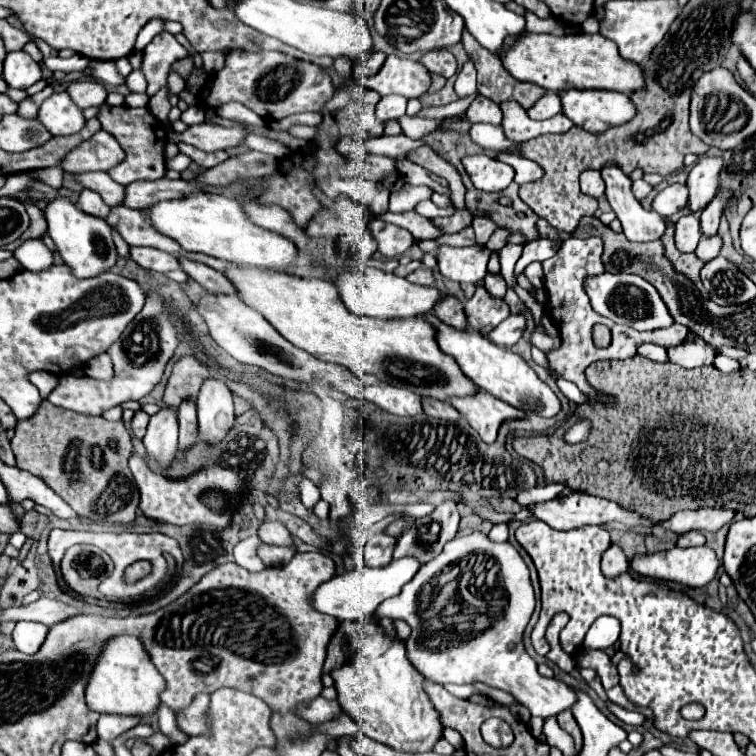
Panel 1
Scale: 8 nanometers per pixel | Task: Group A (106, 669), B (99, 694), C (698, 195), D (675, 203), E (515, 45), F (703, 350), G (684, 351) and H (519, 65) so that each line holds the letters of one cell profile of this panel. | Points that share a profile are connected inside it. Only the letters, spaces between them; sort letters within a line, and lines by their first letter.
A B
C
D
E H
F G

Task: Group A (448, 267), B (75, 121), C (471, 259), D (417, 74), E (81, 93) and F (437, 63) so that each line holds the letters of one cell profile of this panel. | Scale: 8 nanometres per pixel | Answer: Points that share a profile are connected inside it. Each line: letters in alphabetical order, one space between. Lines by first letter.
A C
B
D
E
F

